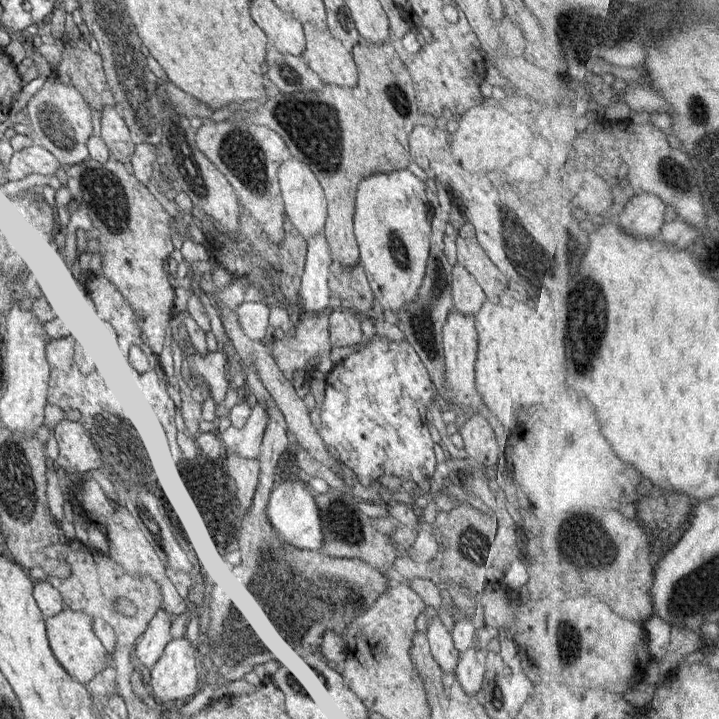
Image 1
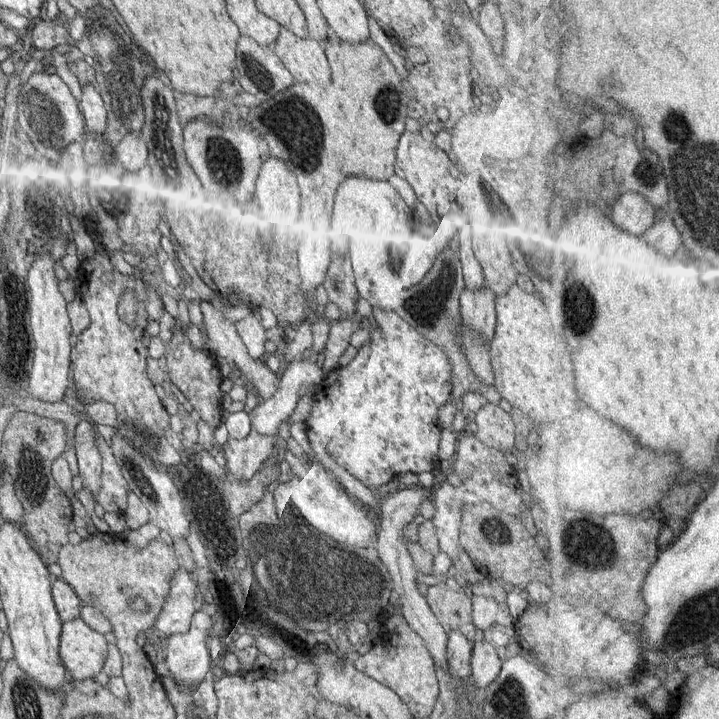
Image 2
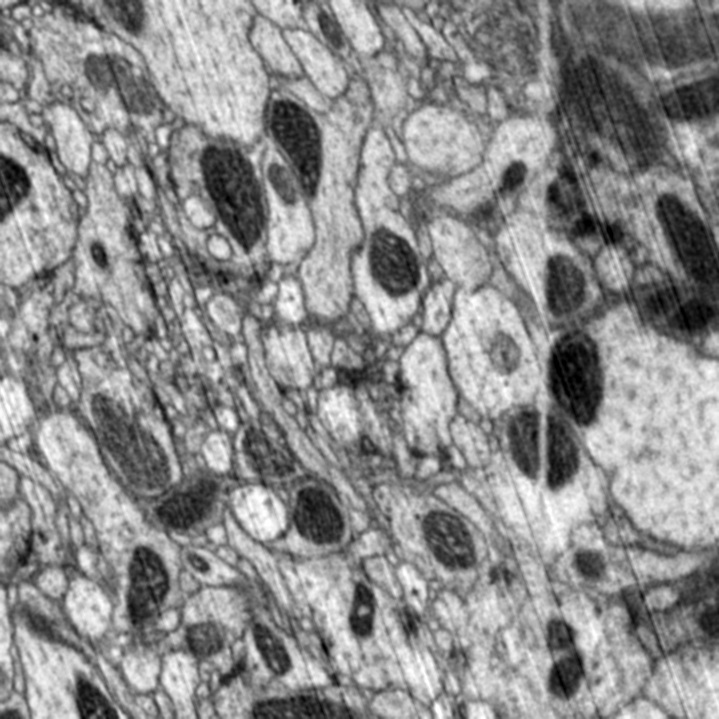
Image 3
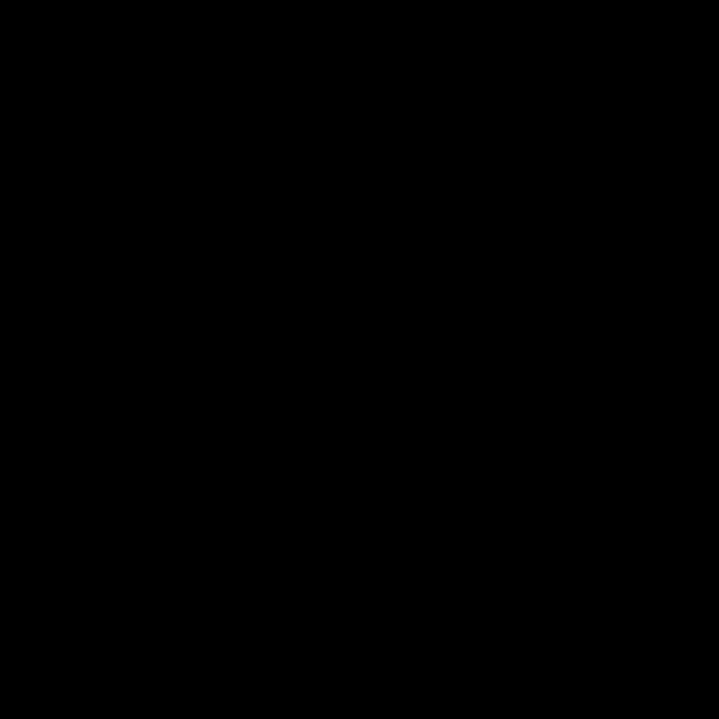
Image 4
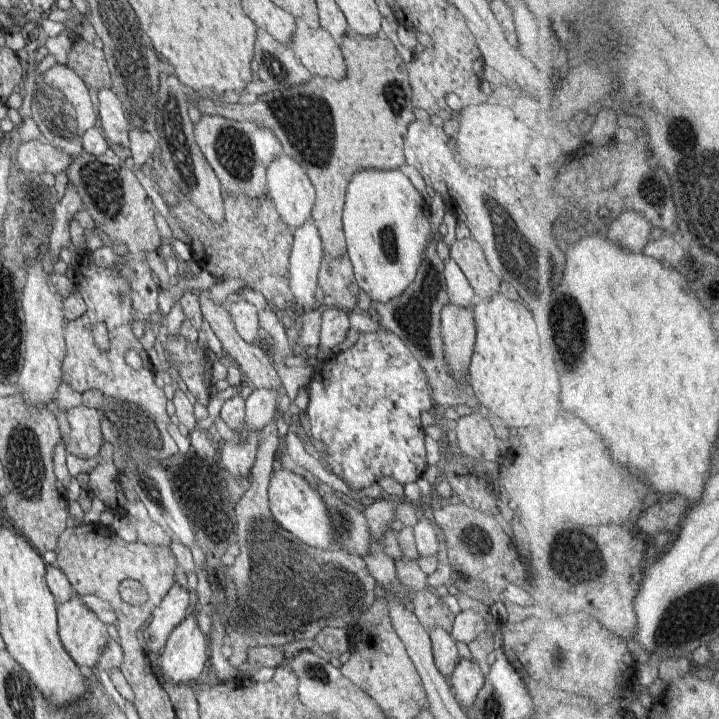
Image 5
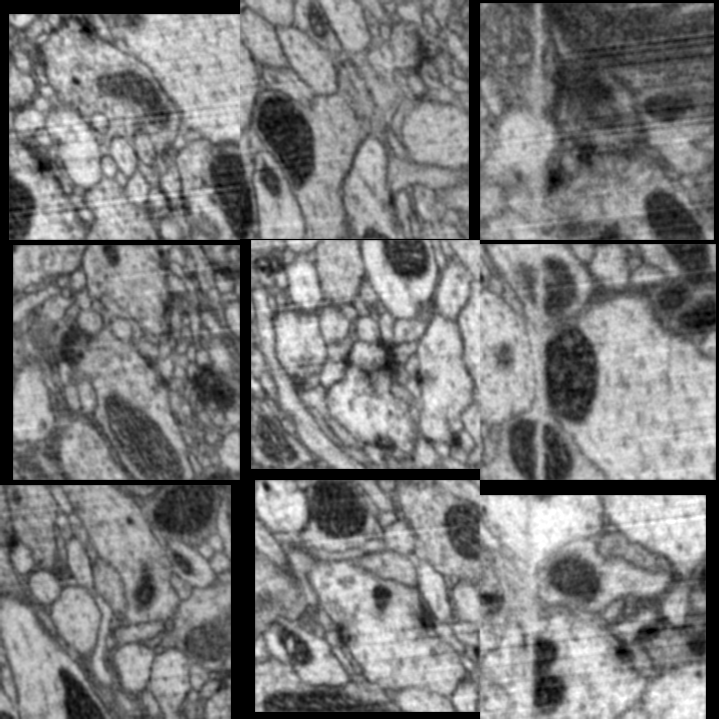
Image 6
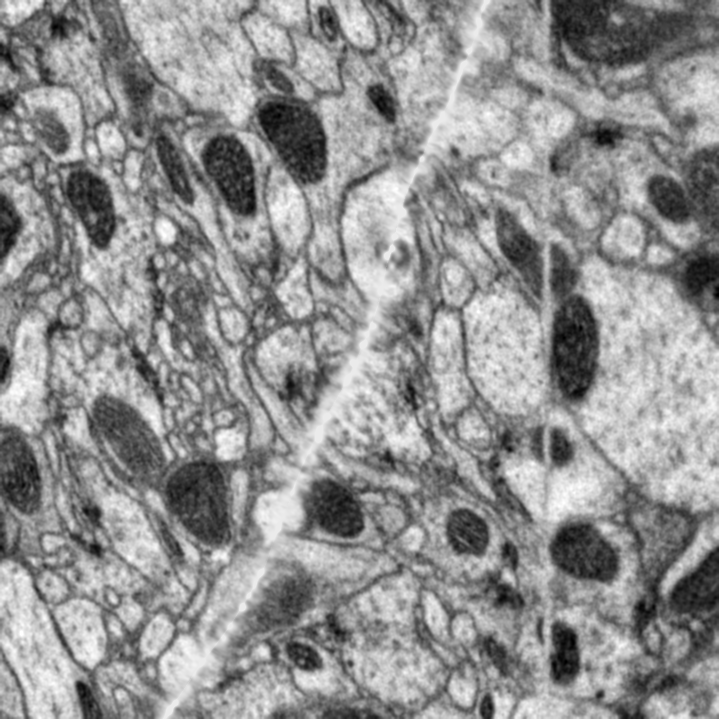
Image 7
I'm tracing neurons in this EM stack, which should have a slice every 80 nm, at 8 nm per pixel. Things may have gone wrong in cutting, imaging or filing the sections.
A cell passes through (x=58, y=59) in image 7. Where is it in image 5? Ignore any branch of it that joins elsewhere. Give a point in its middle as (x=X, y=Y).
(x=90, y=62)

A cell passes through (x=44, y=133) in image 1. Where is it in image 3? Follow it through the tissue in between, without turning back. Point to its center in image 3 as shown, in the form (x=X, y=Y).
(x=73, y=138)

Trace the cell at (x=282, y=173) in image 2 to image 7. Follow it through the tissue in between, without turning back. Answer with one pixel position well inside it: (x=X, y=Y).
(x=291, y=220)

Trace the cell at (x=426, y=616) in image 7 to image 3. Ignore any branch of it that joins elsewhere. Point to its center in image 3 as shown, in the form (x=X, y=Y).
(x=416, y=588)

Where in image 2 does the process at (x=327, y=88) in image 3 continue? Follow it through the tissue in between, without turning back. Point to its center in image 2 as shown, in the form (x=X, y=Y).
(x=306, y=59)

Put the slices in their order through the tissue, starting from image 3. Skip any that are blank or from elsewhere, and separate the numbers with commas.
3, 6, 7, 1, 5, 2

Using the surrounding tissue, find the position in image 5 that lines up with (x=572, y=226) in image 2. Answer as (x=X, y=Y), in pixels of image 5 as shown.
(x=576, y=235)

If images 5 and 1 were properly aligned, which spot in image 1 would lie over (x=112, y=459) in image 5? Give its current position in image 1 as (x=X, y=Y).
(x=103, y=476)

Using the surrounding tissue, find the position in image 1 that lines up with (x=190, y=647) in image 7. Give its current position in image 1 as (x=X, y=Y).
(x=183, y=655)

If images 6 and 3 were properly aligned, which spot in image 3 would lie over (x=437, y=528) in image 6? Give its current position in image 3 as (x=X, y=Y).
(x=422, y=535)

